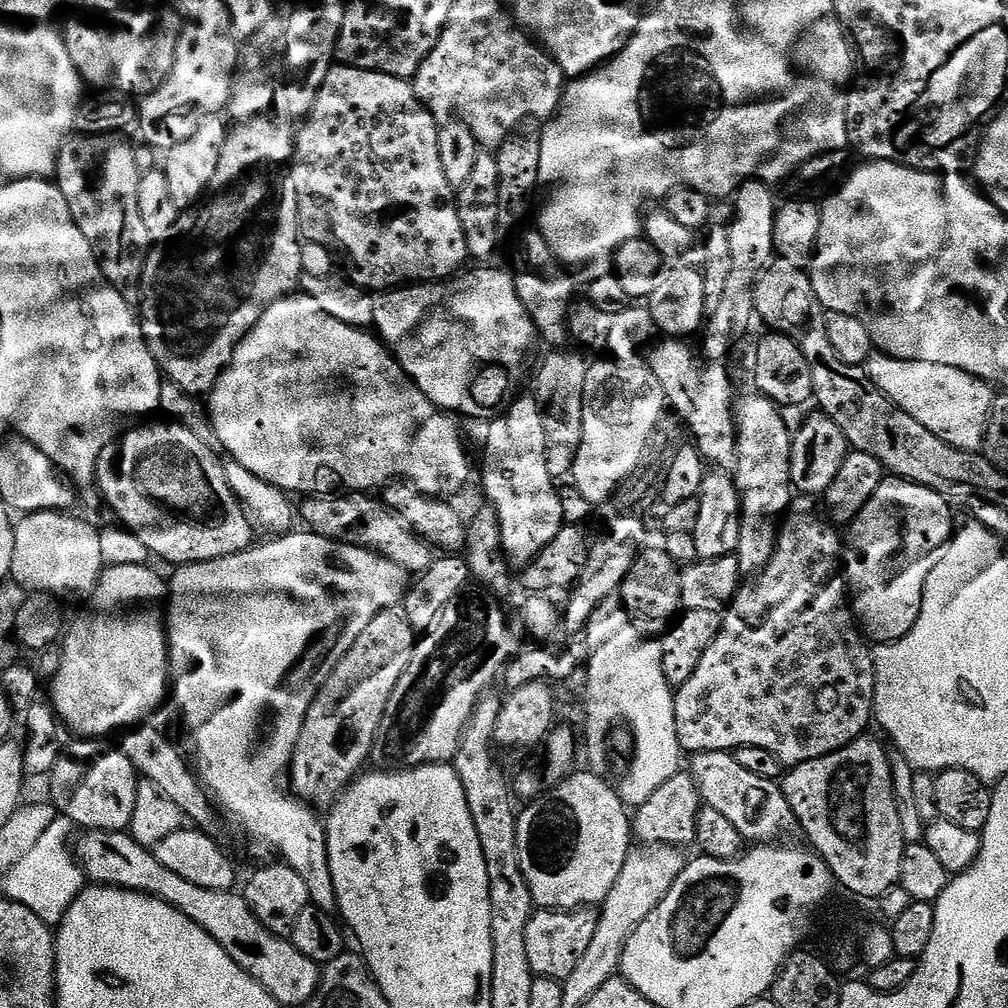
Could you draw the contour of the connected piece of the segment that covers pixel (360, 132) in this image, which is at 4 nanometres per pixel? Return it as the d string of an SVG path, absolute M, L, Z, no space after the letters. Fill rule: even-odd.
M342 63L329 67L328 73L324 75L322 86L314 98L314 106L310 110L310 114L304 117L294 136L292 163L290 165L292 185L294 186L294 194L298 198L301 237L309 244L317 244L328 249L337 257L344 256L345 262L348 263L347 279L357 288L365 289L372 294L379 294L401 286L439 282L457 275L467 265L464 263L469 263L466 234L462 234L462 222L458 218L458 210L456 209L456 192L450 186L450 182L446 182L446 174L442 170L442 157L438 154L440 130L441 125L436 117L416 97L416 91L413 90L409 81L390 74L351 68L348 64Z

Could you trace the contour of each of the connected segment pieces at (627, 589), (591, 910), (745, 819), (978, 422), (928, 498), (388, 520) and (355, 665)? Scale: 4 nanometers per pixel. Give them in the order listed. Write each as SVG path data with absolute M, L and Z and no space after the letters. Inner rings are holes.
M645 547L636 557L630 572L621 582L618 595L625 610L630 614L634 626L646 637L660 638L668 631L677 619L682 605L682 582L680 581L681 565L664 552L663 547Z
M595 907L573 908L571 910L536 910L526 926L526 958L530 958L530 966L536 976L545 976L551 980L564 981L574 974L574 966L578 966L582 954L590 946L590 938L594 938L594 930L598 930L600 913Z
M698 752L691 757L690 771L707 807L719 810L748 842L776 842L787 832L796 832L798 821L786 802L783 787L775 780L758 778L750 770L738 766L732 752Z
M874 354L866 365L868 377L888 395L910 418L922 422L930 434L942 438L950 446L967 452L980 452L992 413L993 385L979 380L966 370L954 366L938 366L934 362L899 360L893 356Z
M886 478L878 486L878 490L874 490L874 494L870 498L870 502L866 502L866 506L852 520L852 523L846 528L846 547L842 552L842 575L846 581L847 591L850 593L850 607L853 616L856 617L856 623L863 635L867 637L873 645L877 644L893 644L896 640L900 640L906 634L910 634L910 630L914 626L914 622L918 622L920 611L922 610L922 594L924 593L924 583L926 578L930 578L930 570L934 570L934 566L940 560L940 553L944 551L947 543L952 538L954 531L954 523L952 524L952 512L948 509L948 504L941 493L930 490L921 484L912 484L909 480L899 478Z
M348 492L344 496L320 496L312 494L301 499L298 504L299 519L304 519L303 527L309 532L333 540L339 544L349 544L368 548L387 560L402 566L409 574L425 572L434 559L431 544L412 531L392 509L384 505L383 499L367 492Z
M403 607L382 610L374 622L358 634L354 646L350 646L330 678L326 678L306 714L290 765L291 791L305 804L335 804L337 796L361 775L363 764L367 765L372 755L390 694L394 694L402 670L410 666L417 639L418 634L410 626L410 618L406 618Z

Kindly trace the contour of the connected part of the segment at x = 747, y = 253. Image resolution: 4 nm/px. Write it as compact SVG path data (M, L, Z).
M753 178L744 181L737 187L731 206L734 210L731 223L728 224L730 234L730 254L732 255L732 269L730 278L726 282L726 290L722 299L718 301L718 310L710 313L703 329L704 352L707 359L712 362L720 362L724 355L732 348L735 340L740 340L748 332L752 320L754 324L754 294L752 285L757 276L766 265L774 259L774 222L776 221L776 209L778 200L772 197L773 189L763 179Z

